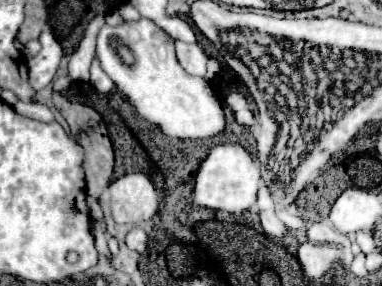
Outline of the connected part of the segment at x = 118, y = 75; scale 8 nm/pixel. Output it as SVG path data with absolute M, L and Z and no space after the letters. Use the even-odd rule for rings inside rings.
M141 18L141 22L125 22L121 26L105 24L97 34L95 54L105 74L129 98L135 110L151 124L157 124L163 134L183 140L201 140L225 130L225 114L211 86L203 78L193 78L185 74L175 58L171 36L151 20ZM117 42L133 52L133 64L125 64L121 60L117 52Z

